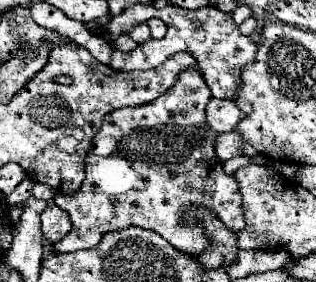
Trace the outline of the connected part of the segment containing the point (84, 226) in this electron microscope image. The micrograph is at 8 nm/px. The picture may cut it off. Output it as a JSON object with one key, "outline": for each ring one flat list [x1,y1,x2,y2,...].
{"outline":[[185,69,183,73,179,73,177,83,153,103,147,103,143,107,125,107,107,113,85,157,85,181,79,193,57,193,53,197,55,205,65,209,73,221,71,233,63,237,59,243,55,243,55,251,71,253,79,249,91,249,99,245,101,237,109,231,143,227,159,233,167,243,171,243,175,249,181,249,183,253,201,253,205,247,209,247,209,239,203,235,203,229,199,229,199,225,187,227,181,223,183,205,205,205,213,213,217,213,229,229,239,233,245,225,241,195,235,177,223,173,221,161,215,155,213,141,217,135,205,123,207,101,211,101,211,91,207,89,203,75,197,69]]}

